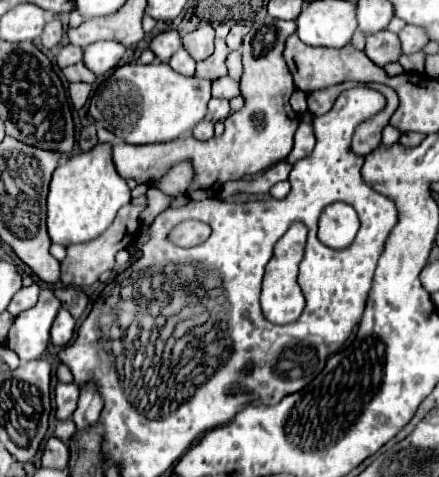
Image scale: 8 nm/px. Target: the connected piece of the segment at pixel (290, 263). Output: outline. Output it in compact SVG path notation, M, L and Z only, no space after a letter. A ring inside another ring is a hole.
M293 224L287 234L279 240L279 244L275 246L275 254L269 260L267 268L265 268L265 278L263 278L263 292L261 292L261 308L263 314L269 322L273 324L289 324L295 322L303 308L305 308L305 298L301 294L301 288L297 284L297 264L303 256L303 246L305 246L305 238L307 238L307 228L303 228L303 224Z

